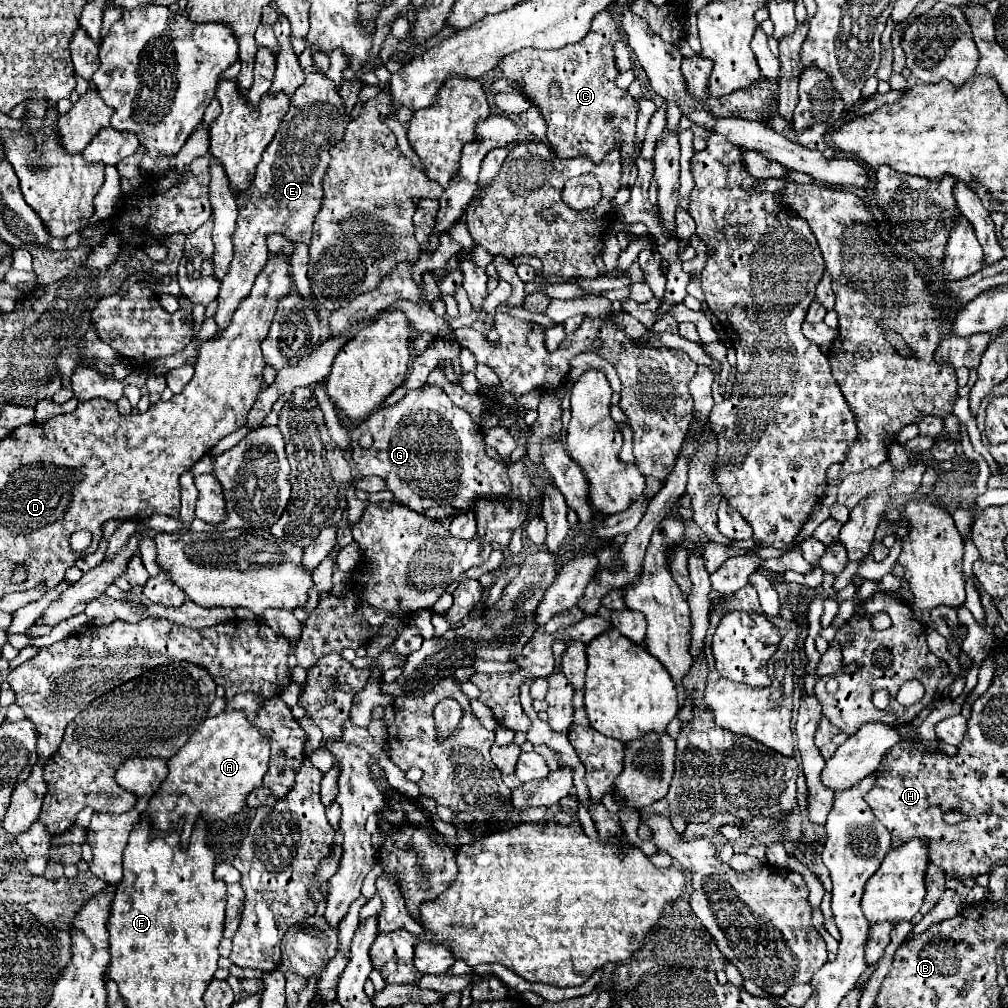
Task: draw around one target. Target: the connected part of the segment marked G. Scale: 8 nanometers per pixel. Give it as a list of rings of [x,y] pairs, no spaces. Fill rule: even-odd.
[[[424,385],[420,389],[410,389],[406,395],[390,407],[382,407],[376,413],[370,415],[370,419],[362,421],[354,431],[352,431],[352,459],[356,463],[356,469],[360,475],[378,475],[386,481],[388,489],[394,493],[396,501],[426,515],[432,519],[444,519],[452,517],[458,511],[472,509],[474,501],[484,497],[484,499],[496,499],[496,497],[506,497],[510,493],[510,479],[506,465],[490,459],[484,453],[484,437],[480,427],[470,419],[470,415],[456,407],[450,397],[444,393],[440,387]],[[362,433],[370,433],[374,443],[372,447],[364,449],[360,447],[358,439]]]

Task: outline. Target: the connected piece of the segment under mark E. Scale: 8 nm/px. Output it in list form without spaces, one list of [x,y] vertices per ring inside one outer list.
[[[308,73],[306,81],[292,95],[290,109],[256,167],[254,181],[244,193],[236,195],[238,223],[232,235],[234,257],[220,283],[216,311],[218,329],[230,323],[238,303],[250,293],[256,275],[266,265],[268,233],[280,233],[292,243],[310,243],[312,225],[322,205],[322,179],[326,165],[330,165],[330,149],[342,139],[348,123],[350,113],[342,107],[342,97],[334,81],[324,73]]]

